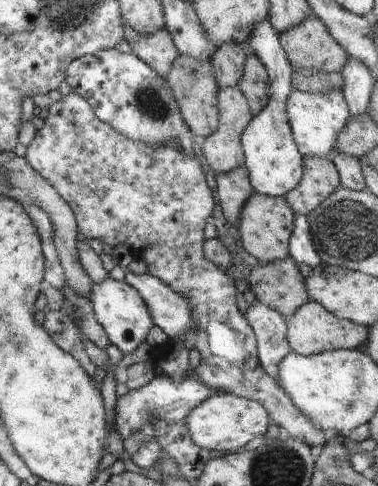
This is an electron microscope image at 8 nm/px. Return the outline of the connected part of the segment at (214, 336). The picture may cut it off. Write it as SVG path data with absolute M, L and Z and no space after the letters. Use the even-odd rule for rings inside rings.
M71 93L68 94L68 96L63 96L61 100L58 100L58 102L52 102L49 108L50 114L48 114L48 118L45 119L44 128L36 132L34 139L27 147L28 150L26 150L25 160L28 162L28 165L32 166L32 169L35 172L38 172L38 174L40 174L40 176L42 176L42 178L44 178L56 190L56 193L60 194L60 197L68 204L68 206L71 207L75 217L75 222L77 223L78 231L86 237L87 241L90 239L100 240L102 244L112 246L112 255L108 259L109 265L121 266L125 269L133 260L143 260L146 262L147 269L151 275L154 275L156 278L162 280L162 282L164 282L166 286L170 286L174 292L183 294L184 298L186 298L186 302L190 302L190 306L192 306L194 328L192 328L190 332L186 332L186 334L184 334L182 338L178 338L178 340L169 340L170 342L174 342L174 348L170 350L170 354L168 354L166 362L164 362L164 364L160 364L162 374L164 376L168 376L168 378L172 378L172 380L177 383L182 382L188 374L192 374L194 378L198 379L198 382L202 382L202 384L204 384L204 386L208 386L210 390L220 390L220 392L235 394L236 396L259 402L268 412L271 423L276 424L279 428L284 428L290 439L304 442L310 448L319 445L323 447L329 439L329 433L324 432L318 426L315 426L294 405L294 402L290 400L290 396L282 390L282 387L276 382L276 380L274 380L274 378L270 378L270 375L266 374L266 371L262 368L257 353L257 340L254 331L250 328L250 325L246 322L246 317L240 313L236 304L236 283L232 282L232 280L228 278L227 274L220 272L218 267L205 257L203 251L203 244L205 241L204 227L207 224L208 218L212 216L215 204L212 190L206 183L204 171L202 170L200 161L197 157L186 156L184 150L182 150L182 148L178 148L178 146L146 146L146 144L142 144L142 142L134 142L134 140L130 140L130 138L124 138L122 134L115 132L108 124L98 120L98 118L94 115L90 104L88 104L84 98L78 96L78 94ZM192 349L198 350L200 358L199 364L196 368L194 368L194 370L190 370L188 354Z

